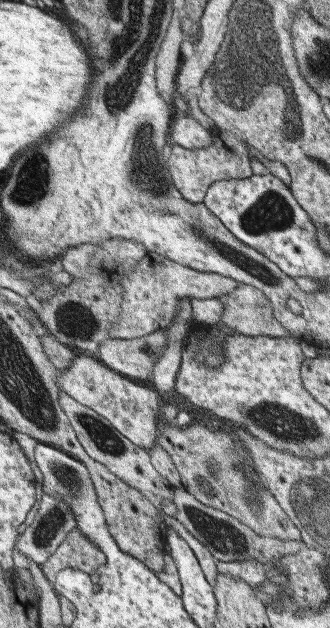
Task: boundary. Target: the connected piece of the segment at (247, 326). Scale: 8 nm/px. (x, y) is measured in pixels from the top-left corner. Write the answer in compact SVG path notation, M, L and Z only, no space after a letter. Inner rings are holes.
M241 283L234 291L220 297L226 305L222 321L236 333L242 333L252 337L288 337L290 330L287 329L275 314L271 298L256 286Z

